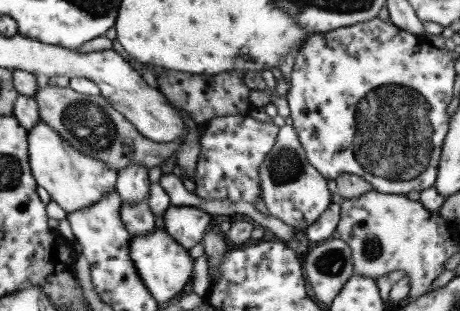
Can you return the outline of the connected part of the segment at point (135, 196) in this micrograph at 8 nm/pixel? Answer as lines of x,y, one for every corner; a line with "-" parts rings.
130,164
117,170
114,188
121,203
136,203
147,199
150,184
148,168
142,164

